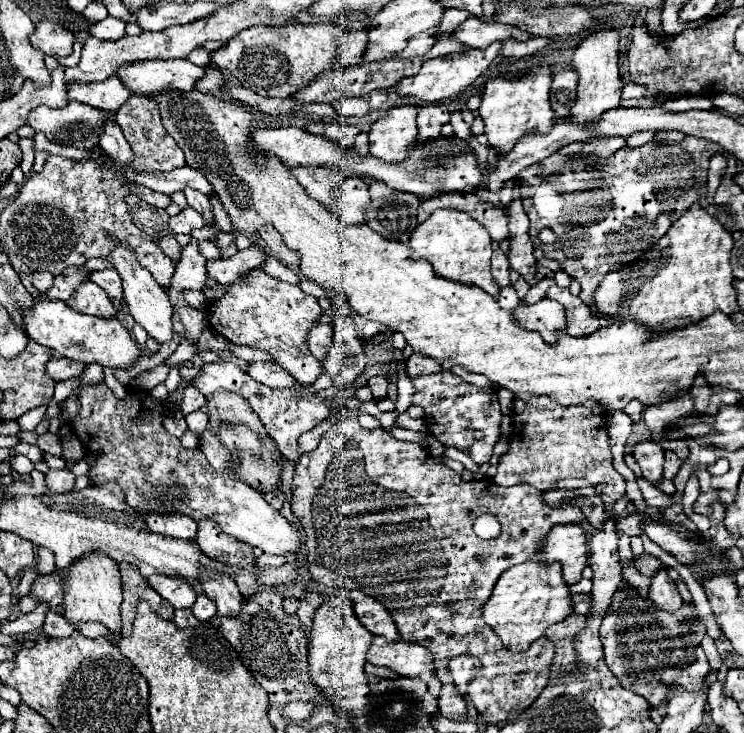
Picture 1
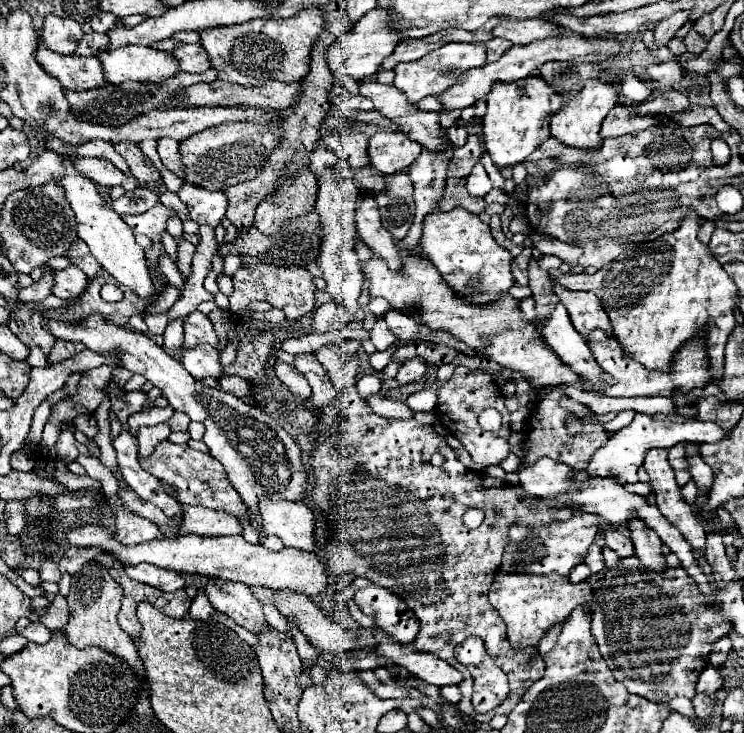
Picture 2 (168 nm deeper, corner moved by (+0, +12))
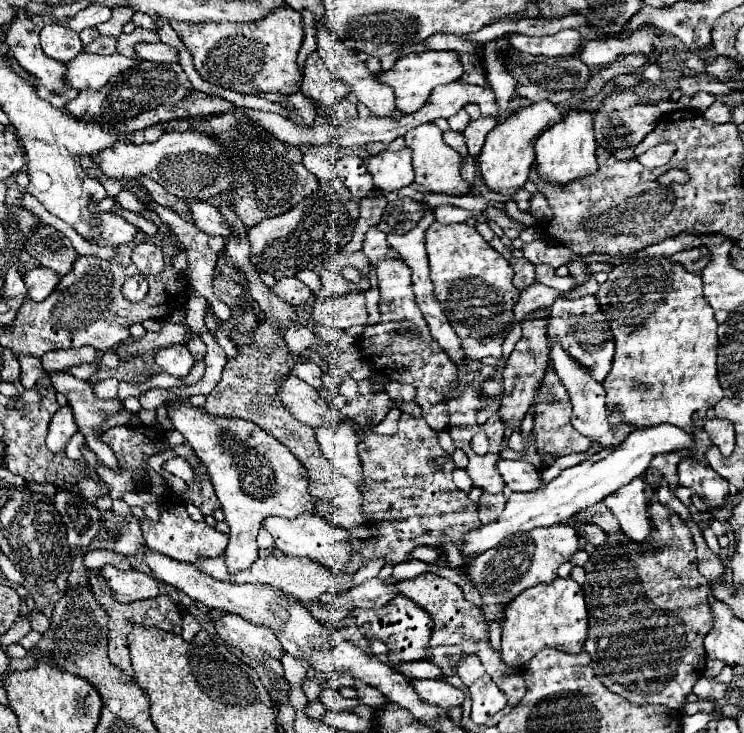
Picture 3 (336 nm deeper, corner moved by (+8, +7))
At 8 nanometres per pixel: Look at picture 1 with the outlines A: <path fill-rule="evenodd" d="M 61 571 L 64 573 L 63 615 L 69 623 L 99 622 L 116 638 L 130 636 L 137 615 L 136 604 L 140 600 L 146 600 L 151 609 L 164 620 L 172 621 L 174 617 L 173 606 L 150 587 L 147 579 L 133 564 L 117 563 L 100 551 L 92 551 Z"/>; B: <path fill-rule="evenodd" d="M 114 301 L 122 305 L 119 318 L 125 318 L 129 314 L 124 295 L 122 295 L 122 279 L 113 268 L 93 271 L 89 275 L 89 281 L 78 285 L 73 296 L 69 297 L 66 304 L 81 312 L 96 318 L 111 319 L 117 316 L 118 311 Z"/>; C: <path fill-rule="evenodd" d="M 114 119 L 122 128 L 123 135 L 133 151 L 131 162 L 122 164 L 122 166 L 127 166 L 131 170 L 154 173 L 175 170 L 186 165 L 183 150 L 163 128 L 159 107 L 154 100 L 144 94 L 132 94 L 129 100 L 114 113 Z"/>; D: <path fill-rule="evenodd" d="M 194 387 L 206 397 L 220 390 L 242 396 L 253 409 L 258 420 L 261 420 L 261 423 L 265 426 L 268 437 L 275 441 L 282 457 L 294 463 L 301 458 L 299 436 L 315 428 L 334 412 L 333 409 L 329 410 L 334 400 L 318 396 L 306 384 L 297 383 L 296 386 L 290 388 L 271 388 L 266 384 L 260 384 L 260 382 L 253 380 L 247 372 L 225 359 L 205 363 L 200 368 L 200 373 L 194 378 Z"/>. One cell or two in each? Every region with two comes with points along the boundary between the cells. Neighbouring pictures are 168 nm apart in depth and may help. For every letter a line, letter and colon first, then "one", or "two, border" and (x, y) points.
A: two, border (118, 563), (122, 598), (119, 604), (121, 622), (119, 632), (122, 635)
B: two, border (89, 281), (96, 283), (114, 300)
C: one
D: one

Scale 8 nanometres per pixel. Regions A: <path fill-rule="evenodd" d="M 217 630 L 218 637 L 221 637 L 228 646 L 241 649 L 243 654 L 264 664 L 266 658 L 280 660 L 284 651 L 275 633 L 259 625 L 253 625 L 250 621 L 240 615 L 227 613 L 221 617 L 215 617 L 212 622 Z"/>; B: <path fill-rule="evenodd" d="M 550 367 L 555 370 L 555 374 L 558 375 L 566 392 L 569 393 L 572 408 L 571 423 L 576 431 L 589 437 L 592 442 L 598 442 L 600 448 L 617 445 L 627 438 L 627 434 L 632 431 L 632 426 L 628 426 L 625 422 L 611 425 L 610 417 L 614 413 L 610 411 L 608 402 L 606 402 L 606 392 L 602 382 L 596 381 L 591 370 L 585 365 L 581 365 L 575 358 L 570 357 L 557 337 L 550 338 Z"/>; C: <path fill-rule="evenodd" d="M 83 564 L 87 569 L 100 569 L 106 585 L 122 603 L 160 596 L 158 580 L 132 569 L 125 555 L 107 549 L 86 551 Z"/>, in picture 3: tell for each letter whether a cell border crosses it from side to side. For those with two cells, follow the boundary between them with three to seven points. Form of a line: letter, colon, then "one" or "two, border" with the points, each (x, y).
A: one
B: one
C: two, border (131, 568), (120, 569), (106, 564), (100, 570)

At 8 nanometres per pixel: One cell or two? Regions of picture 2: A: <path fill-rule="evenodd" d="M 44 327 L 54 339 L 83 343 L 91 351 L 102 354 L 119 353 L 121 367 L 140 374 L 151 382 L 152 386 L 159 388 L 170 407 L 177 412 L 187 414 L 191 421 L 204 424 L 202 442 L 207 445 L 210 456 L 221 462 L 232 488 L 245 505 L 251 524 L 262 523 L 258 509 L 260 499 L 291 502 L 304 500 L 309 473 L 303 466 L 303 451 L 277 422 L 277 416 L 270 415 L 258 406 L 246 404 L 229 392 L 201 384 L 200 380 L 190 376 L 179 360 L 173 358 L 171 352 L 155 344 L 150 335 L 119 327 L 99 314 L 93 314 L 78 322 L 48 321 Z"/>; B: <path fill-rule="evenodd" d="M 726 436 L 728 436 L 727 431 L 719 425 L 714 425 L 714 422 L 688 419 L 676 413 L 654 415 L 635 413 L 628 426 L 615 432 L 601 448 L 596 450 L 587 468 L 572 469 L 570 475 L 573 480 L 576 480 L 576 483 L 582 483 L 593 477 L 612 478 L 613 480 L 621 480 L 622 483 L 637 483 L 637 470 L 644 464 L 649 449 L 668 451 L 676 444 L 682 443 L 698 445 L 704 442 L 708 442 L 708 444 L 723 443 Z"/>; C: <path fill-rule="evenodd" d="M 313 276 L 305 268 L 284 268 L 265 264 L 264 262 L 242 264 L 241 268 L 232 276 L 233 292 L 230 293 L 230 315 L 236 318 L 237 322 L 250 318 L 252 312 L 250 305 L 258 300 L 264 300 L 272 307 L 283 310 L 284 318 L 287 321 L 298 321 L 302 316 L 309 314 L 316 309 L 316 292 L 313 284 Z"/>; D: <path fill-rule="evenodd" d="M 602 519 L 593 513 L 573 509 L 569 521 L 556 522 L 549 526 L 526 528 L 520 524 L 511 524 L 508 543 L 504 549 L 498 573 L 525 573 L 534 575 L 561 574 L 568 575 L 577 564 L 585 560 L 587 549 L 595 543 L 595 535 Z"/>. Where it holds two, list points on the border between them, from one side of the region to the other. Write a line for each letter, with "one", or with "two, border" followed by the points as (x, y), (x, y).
A: one
B: one
C: one
D: one

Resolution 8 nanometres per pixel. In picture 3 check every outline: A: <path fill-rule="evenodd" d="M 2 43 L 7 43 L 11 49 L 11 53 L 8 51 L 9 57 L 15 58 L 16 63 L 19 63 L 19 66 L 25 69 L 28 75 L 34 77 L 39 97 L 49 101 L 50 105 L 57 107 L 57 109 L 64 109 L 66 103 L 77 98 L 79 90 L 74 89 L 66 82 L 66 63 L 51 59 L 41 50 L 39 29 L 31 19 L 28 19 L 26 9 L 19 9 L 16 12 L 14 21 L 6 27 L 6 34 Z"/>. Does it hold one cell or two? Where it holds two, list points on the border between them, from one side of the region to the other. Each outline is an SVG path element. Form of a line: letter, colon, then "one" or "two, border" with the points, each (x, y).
A: one

